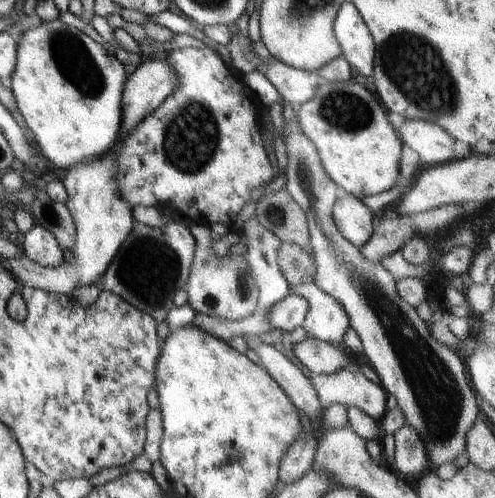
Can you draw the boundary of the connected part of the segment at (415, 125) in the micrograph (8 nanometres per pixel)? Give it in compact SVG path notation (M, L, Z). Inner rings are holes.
M407 119L398 136L403 144L420 155L420 162L434 165L455 160L455 141L435 123Z

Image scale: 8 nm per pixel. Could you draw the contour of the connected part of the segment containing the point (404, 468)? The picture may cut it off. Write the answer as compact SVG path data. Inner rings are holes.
M403 425L394 434L394 441L396 441L394 469L406 476L422 478L427 474L428 466L431 467L431 464L423 448L424 444L409 425Z

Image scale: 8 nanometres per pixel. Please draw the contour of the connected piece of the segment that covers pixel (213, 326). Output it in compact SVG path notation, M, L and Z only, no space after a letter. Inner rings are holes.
M254 217L242 226L244 227L238 234L239 236L246 235L248 240L245 262L248 264L250 273L252 274L259 291L259 298L255 312L250 317L242 318L242 320L220 319L217 317L196 314L194 322L190 324L195 325L207 334L213 335L215 338L226 342L230 338L239 335L242 336L242 334L260 337L262 334L272 332L275 328L270 323L270 310L272 310L272 306L275 306L278 302L281 302L286 296L289 296L293 292L278 266L277 253L282 242L272 234L272 232L269 232L264 226L261 226Z

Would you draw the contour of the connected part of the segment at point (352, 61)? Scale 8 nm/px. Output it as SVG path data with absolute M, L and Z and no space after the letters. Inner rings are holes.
M345 1L340 6L333 30L342 52L341 56L350 67L371 80L375 45L364 20L350 1Z

